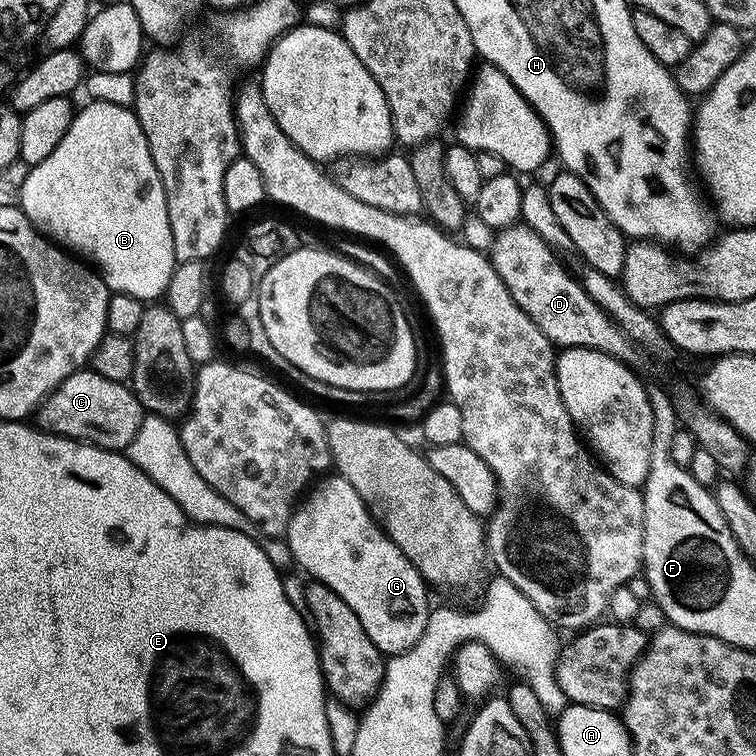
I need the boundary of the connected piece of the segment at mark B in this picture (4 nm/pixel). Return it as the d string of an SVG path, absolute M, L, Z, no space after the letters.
M111 105L103 110L105 112L99 112L96 108L88 108L85 112L77 111L75 113L70 130L66 130L66 138L62 138L62 142L58 142L58 147L54 149L54 154L50 154L50 158L46 158L42 162L29 167L28 176L20 187L18 206L26 214L28 221L36 227L37 232L51 238L57 245L71 250L77 257L83 258L89 265L99 269L104 277L105 284L108 285L112 292L130 294L139 300L152 302L167 293L168 283L172 281L172 277L178 268L176 251L174 250L174 238L170 230L170 218L168 217L168 203L164 193L164 184L161 182L158 170L154 166L154 158L150 154L148 139L138 122L135 111L131 107L122 105Z

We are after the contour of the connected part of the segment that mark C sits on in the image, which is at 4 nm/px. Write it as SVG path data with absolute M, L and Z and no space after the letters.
M81 370L70 374L66 382L49 392L34 413L34 424L55 436L83 440L86 444L120 452L127 449L134 434L138 434L138 426L145 414L140 399L128 384L102 378L102 374L91 370Z

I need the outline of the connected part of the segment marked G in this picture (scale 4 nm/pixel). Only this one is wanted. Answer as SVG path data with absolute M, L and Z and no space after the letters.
M328 474L319 479L293 509L284 541L291 552L293 563L310 574L313 581L334 590L346 602L346 606L358 615L370 640L386 656L405 652L426 630L426 622L431 612L427 583L404 552L375 522L352 484L339 474Z

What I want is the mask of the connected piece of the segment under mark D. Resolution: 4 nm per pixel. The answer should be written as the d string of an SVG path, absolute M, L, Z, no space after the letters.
M515 222L507 228L497 231L490 249L490 259L498 278L502 278L502 282L510 290L514 302L518 302L518 306L527 314L530 322L534 322L534 326L538 326L538 330L542 330L542 334L546 334L546 338L552 345L560 350L589 348L607 356L616 356L619 348L626 344L623 330L587 296L581 281L575 275L572 277L556 261L555 254L557 253L553 247L545 243L538 233L528 228L523 222Z

